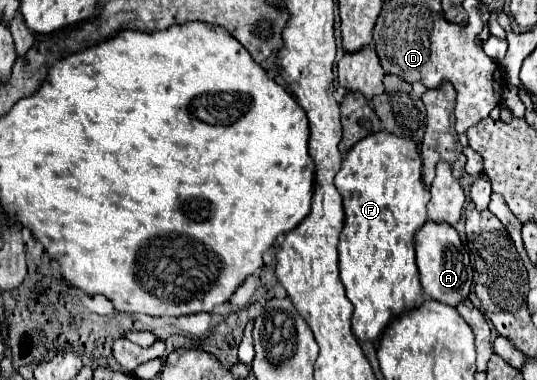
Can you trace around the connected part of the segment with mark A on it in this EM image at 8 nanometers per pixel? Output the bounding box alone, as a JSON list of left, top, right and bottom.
[416,221,472,307]

